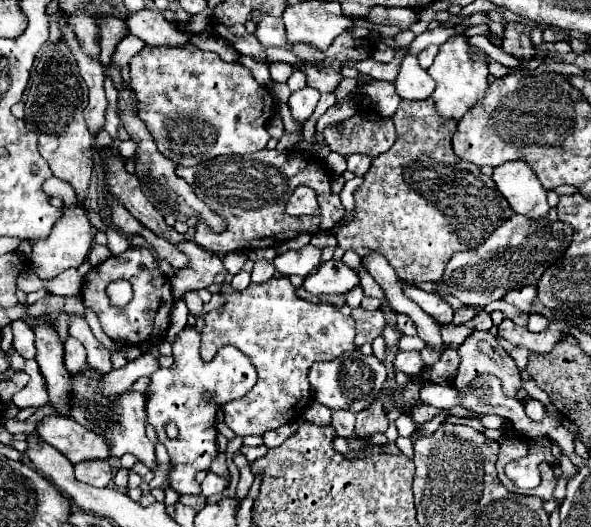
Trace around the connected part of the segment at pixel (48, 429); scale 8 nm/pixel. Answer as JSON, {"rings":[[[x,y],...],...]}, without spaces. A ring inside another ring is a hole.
{"rings":[[[52,413],[36,423],[36,433],[64,453],[72,463],[80,463],[86,459],[108,459],[108,443],[100,439],[100,435],[88,431],[84,425],[74,419]]]}

